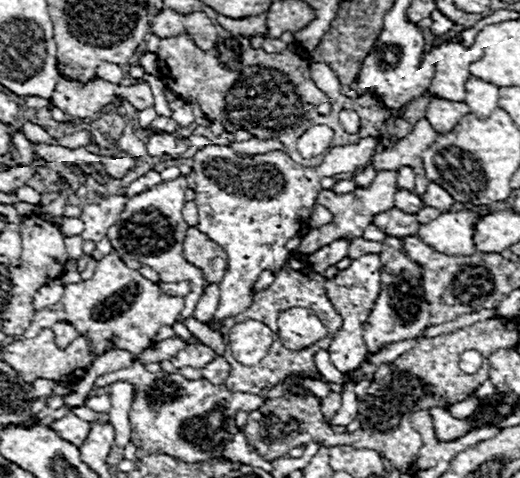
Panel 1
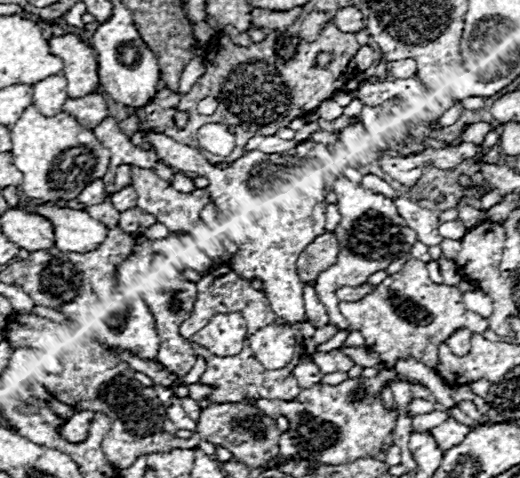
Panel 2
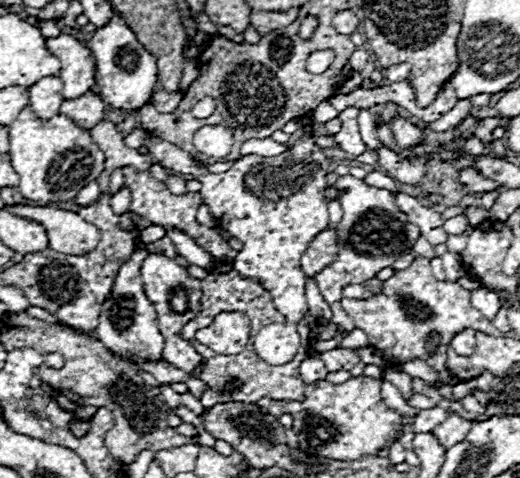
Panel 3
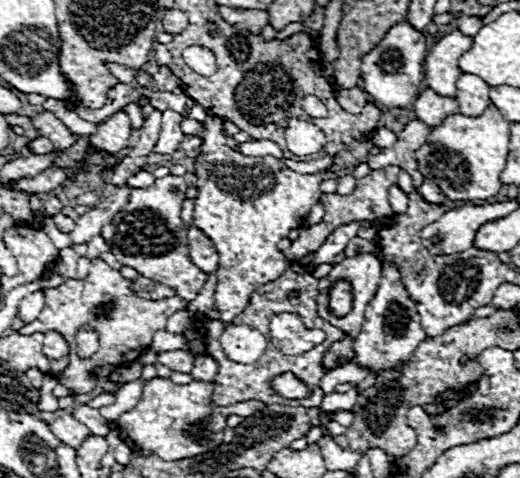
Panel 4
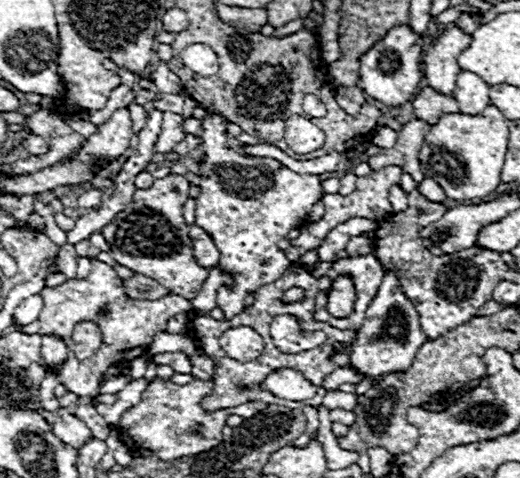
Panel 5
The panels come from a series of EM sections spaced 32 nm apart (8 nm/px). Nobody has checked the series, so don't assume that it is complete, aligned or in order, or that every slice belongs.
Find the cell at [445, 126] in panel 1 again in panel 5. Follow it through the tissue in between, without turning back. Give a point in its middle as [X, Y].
[429, 105]

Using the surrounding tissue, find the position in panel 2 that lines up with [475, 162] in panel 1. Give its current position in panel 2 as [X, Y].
[56, 160]

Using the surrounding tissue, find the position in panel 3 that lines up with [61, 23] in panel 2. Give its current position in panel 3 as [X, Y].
[57, 26]

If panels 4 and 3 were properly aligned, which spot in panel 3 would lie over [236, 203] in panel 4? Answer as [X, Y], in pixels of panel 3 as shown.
[283, 203]

